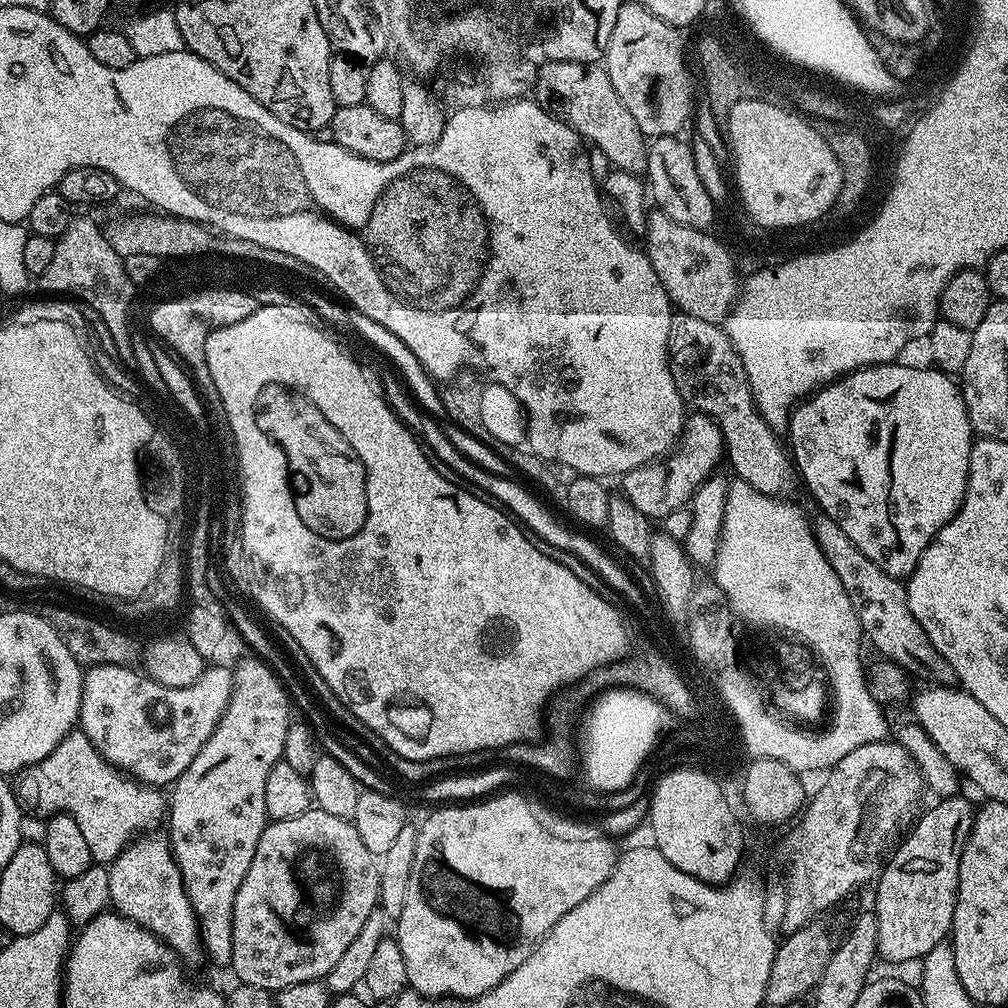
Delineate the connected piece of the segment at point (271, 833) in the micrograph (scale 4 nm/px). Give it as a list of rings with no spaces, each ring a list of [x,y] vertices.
[[[309,810],[298,814],[298,818],[272,820],[258,838],[258,850],[254,850],[254,862],[250,862],[250,870],[246,870],[246,878],[242,878],[242,886],[238,886],[238,894],[234,898],[234,954],[232,955],[231,971],[236,971],[236,980],[242,984],[258,986],[270,993],[281,992],[302,982],[310,982],[327,977],[330,970],[334,970],[334,962],[346,954],[346,946],[358,938],[358,930],[366,926],[370,914],[377,911],[380,898],[380,869],[377,861],[362,846],[362,838],[358,838],[358,830],[351,820],[334,818],[334,814],[326,814],[319,810]]]

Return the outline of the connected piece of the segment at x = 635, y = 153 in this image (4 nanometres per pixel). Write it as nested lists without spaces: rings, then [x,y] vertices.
[[[551,58],[545,61],[545,64],[541,63],[536,69],[536,103],[548,109],[562,123],[571,126],[581,140],[593,140],[591,143],[602,150],[602,154],[606,154],[613,169],[637,174],[647,173],[649,141],[638,122],[634,122],[630,110],[622,106],[622,98],[618,98],[618,90],[614,90],[614,82],[610,82],[608,69],[603,63],[583,64]]]

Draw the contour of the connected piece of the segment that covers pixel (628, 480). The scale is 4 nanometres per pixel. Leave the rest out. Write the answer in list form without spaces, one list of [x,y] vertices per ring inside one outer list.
[[[692,414],[685,419],[684,431],[680,433],[675,448],[668,453],[663,462],[643,464],[625,472],[622,477],[622,495],[649,521],[660,522],[665,516],[683,509],[691,501],[692,496],[707,482],[709,476],[717,471],[716,468],[725,459],[726,449],[720,427],[709,416]]]

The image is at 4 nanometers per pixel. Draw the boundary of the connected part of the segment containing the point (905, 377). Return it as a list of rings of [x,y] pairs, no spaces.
[[[900,363],[875,364],[873,368],[859,368],[857,372],[849,372],[848,375],[833,380],[831,384],[825,384],[817,392],[801,400],[792,409],[792,416],[788,419],[786,440],[790,445],[790,456],[796,465],[803,487],[805,489],[808,487],[812,491],[813,498],[820,503],[819,511],[834,522],[838,522],[846,538],[850,538],[850,542],[854,542],[854,546],[862,550],[862,554],[866,554],[870,562],[878,562],[878,566],[882,566],[886,574],[907,578],[918,566],[929,542],[956,517],[956,511],[964,501],[964,491],[968,489],[968,463],[974,443],[974,433],[970,426],[970,418],[966,414],[966,402],[961,385],[957,381],[955,384],[952,381],[955,379],[949,373],[942,372],[935,366],[911,368],[908,364]]]

